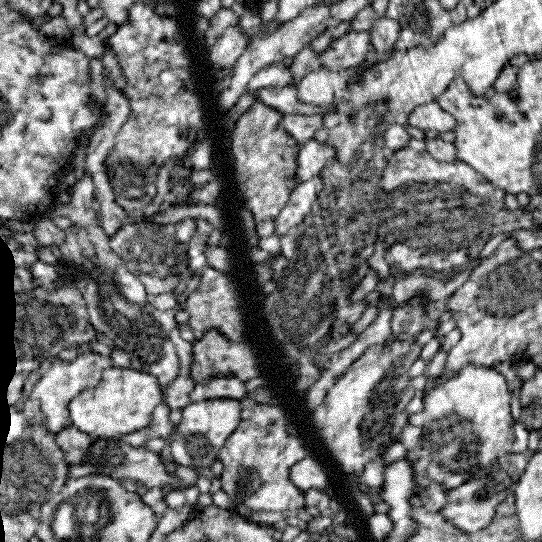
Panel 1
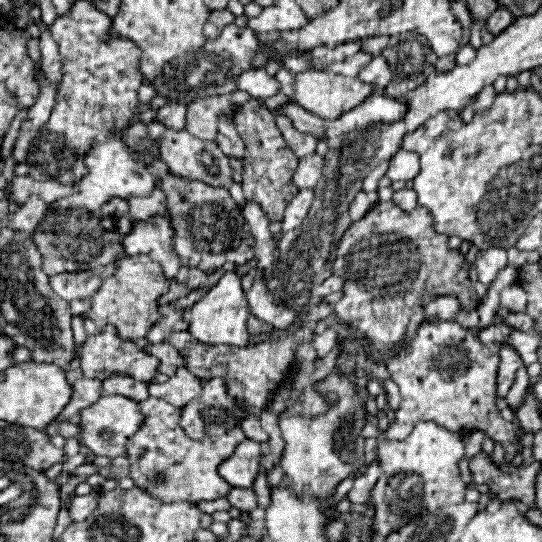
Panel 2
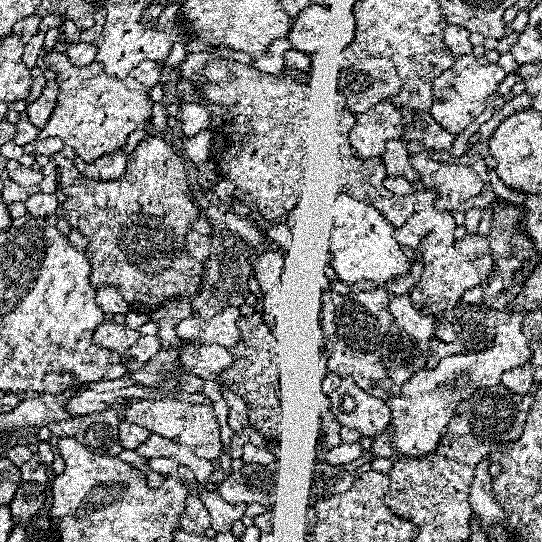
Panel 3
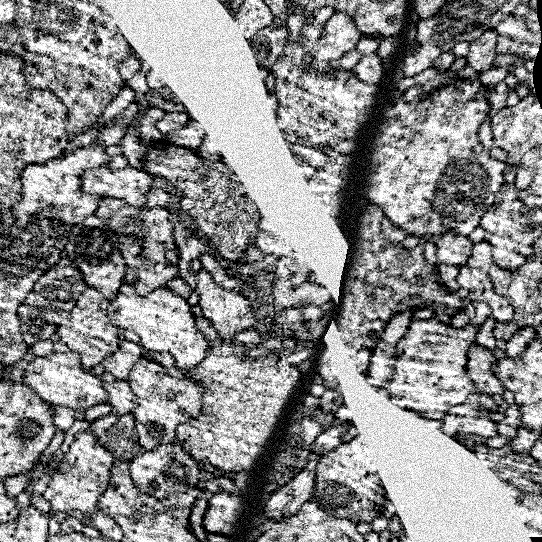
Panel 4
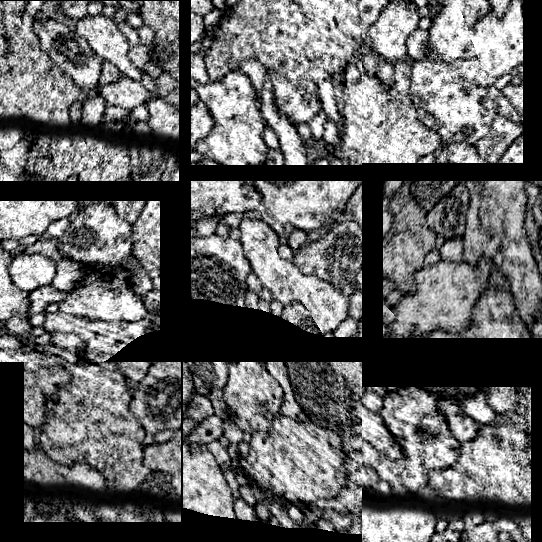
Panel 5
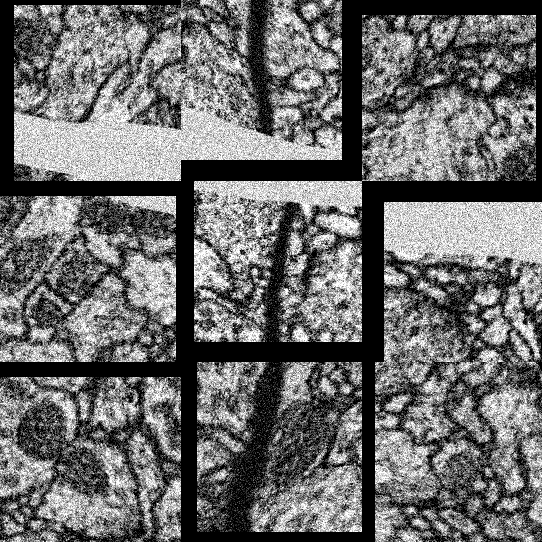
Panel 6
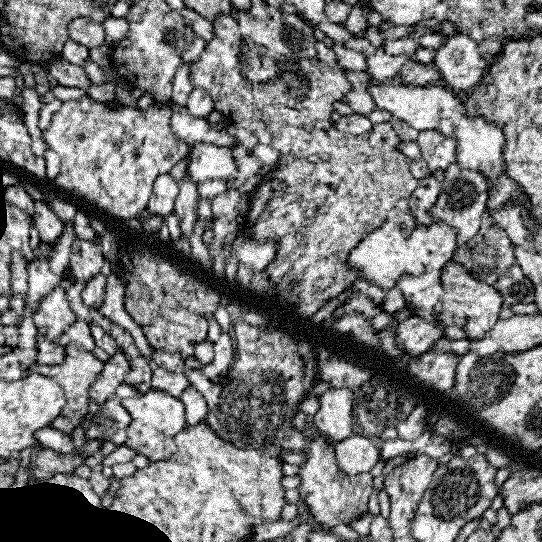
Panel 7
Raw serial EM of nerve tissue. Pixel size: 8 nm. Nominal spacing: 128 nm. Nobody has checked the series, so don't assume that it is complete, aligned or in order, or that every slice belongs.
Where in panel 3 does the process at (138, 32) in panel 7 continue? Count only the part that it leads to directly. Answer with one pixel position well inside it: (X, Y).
(95, 432)

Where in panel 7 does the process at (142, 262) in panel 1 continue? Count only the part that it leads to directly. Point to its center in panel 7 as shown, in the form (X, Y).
(487, 256)

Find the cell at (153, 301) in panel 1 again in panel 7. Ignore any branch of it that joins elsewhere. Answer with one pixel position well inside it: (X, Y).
(516, 289)

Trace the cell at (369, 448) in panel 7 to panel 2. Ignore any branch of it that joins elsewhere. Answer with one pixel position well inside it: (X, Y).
(243, 499)

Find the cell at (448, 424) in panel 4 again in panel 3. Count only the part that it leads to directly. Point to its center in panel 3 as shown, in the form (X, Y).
(81, 54)

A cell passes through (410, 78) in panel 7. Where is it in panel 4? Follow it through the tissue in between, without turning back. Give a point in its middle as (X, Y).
(172, 121)

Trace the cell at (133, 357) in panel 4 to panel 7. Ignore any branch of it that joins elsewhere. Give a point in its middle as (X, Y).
(418, 337)

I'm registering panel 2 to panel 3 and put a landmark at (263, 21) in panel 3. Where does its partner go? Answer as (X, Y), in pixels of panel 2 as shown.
(285, 463)

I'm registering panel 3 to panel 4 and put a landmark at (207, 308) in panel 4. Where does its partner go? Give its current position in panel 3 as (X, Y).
(277, 261)

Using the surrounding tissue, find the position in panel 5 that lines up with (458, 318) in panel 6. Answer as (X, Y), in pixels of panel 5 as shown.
(222, 21)

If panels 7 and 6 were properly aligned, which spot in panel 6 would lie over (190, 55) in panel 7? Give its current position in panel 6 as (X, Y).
(328, 38)

